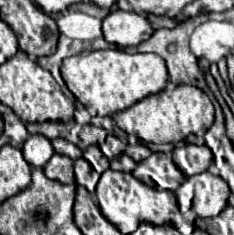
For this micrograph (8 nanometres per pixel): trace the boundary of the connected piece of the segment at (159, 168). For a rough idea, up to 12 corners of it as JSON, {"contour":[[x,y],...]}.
{"contour":[[162,152],[142,160],[132,174],[156,190],[186,180]]}

